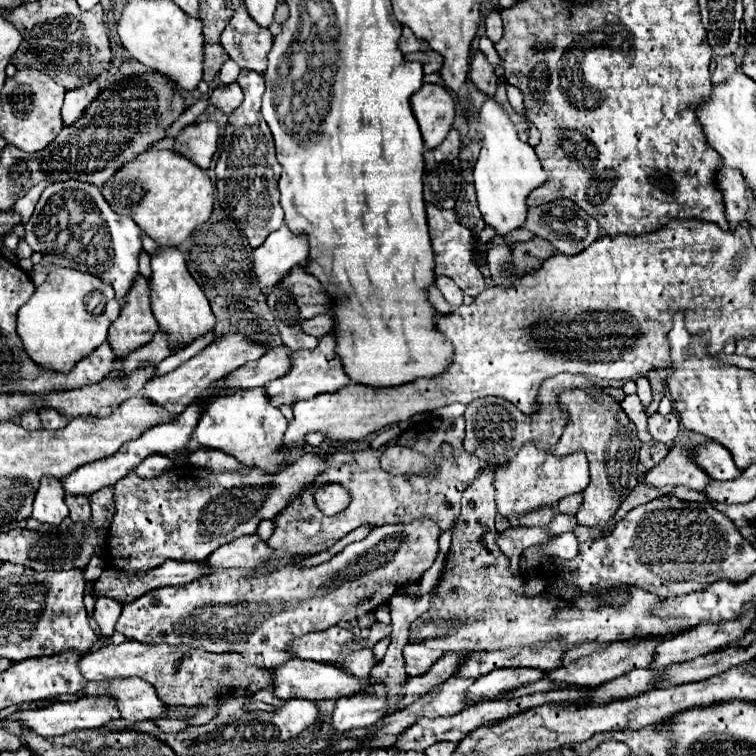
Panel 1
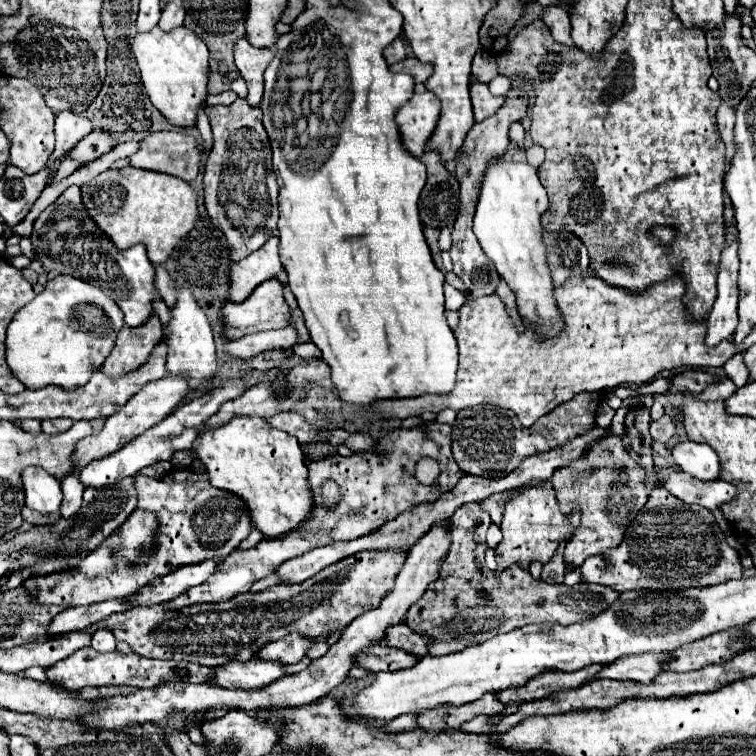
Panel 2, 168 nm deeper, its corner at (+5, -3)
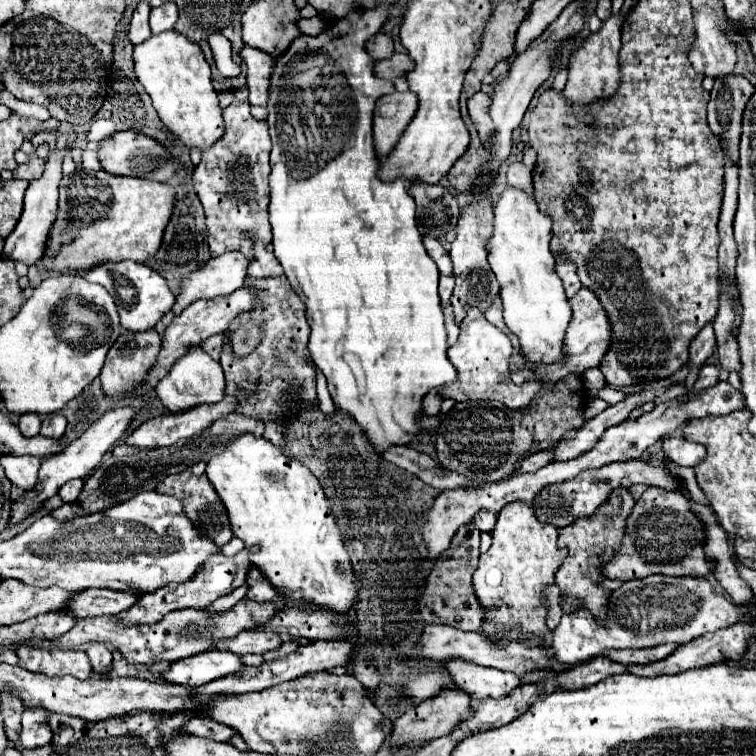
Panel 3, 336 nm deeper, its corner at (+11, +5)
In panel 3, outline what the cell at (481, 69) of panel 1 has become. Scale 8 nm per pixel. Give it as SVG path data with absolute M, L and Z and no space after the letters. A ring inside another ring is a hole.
M477 92L469 98L469 116L479 132L481 142L489 140L489 132L493 132L493 122L489 120L489 96L483 92Z

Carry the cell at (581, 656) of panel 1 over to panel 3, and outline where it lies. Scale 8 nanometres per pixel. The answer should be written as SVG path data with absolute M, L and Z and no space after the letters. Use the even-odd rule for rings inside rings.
M463 660L447 662L447 668L449 668L457 688L469 692L471 698L479 700L479 702L489 700L489 698L493 698L493 700L505 698L513 688L533 680L533 674L515 676L513 672L503 672L497 668L485 668L485 666L469 664Z

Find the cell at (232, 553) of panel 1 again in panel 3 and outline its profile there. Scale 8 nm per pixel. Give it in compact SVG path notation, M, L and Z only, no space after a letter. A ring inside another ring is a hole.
M89 588L87 592L79 592L69 600L67 608L77 612L77 618L87 616L103 616L103 614L119 614L131 608L139 600L139 592L123 592L109 588Z

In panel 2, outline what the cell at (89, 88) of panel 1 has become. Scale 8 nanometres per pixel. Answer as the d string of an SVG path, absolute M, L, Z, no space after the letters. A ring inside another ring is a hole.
M63 112L55 118L55 136L57 136L57 144L55 150L49 158L49 182L53 180L53 176L57 174L57 166L59 162L71 152L71 148L75 148L75 144L79 144L79 140L83 140L83 136L87 136L91 132L91 122L83 116L83 114L73 114L73 112Z

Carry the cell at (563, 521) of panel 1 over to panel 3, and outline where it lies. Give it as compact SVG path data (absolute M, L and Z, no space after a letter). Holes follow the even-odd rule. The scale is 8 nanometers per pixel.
M479 512L475 518L473 518L473 522L477 524L477 528L481 530L481 532L491 533L495 528L497 521L497 516L495 514L489 514L489 512Z

